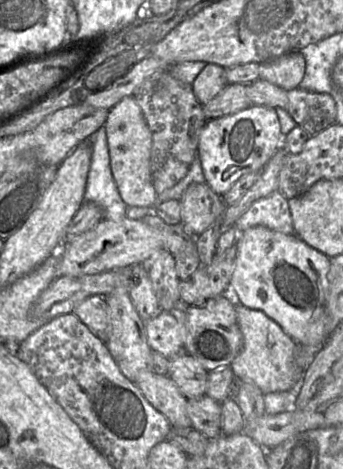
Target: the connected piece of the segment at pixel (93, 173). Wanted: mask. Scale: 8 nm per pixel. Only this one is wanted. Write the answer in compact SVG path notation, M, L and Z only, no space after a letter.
M101 126L91 137L91 163L88 172L84 202L94 203L103 211L103 219L118 221L125 217L141 220L154 213L154 207L128 207L122 200L114 180L106 130Z

